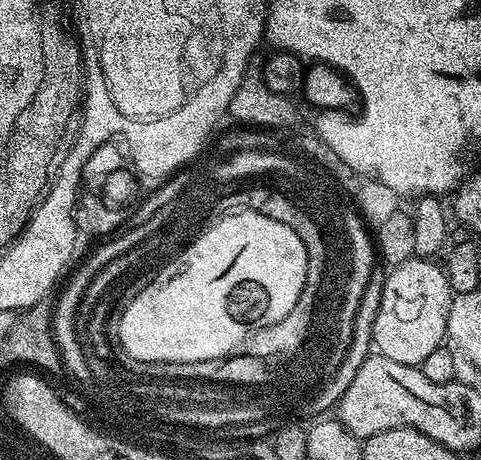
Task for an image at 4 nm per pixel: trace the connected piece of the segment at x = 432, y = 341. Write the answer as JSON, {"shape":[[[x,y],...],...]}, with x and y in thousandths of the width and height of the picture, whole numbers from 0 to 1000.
{"shape":[[[861,559],[802,596],[775,717],[782,770],[813,776],[813,785],[830,785],[830,793],[873,798],[894,767],[927,743],[931,676],[946,637],[923,578],[909,574],[906,580],[904,572],[898,561]]]}

